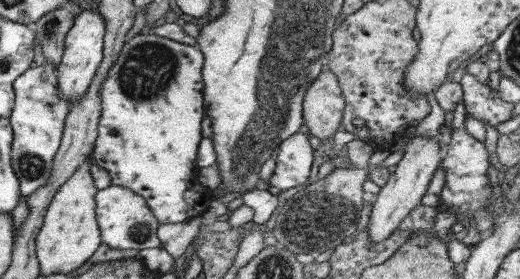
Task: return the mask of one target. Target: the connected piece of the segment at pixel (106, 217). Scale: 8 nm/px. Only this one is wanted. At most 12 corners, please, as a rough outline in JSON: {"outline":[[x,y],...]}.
{"outline":[[111,184],[95,201],[101,240],[118,250],[162,247],[142,195]]}

